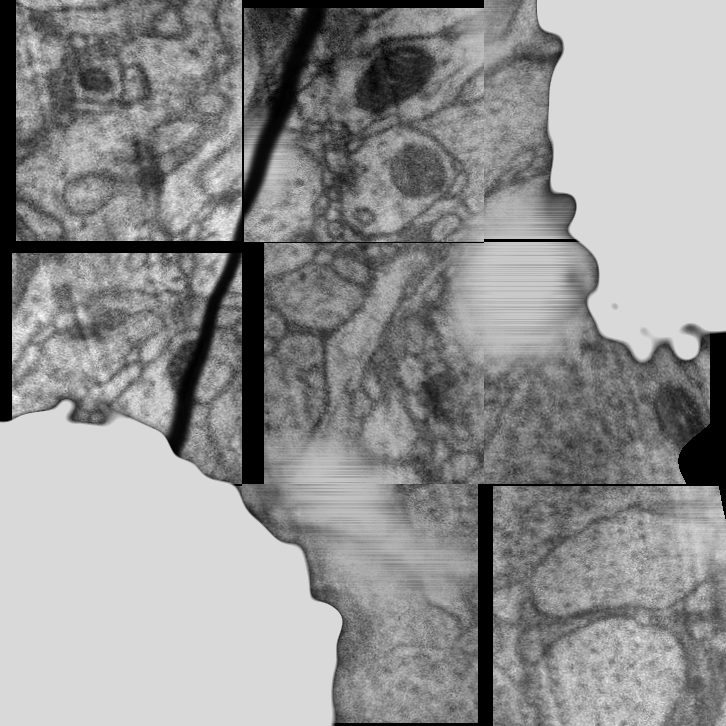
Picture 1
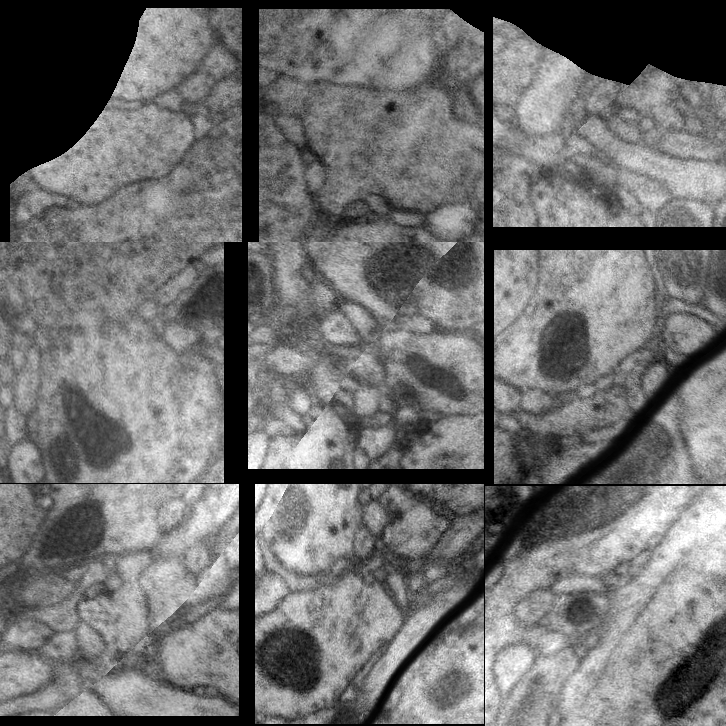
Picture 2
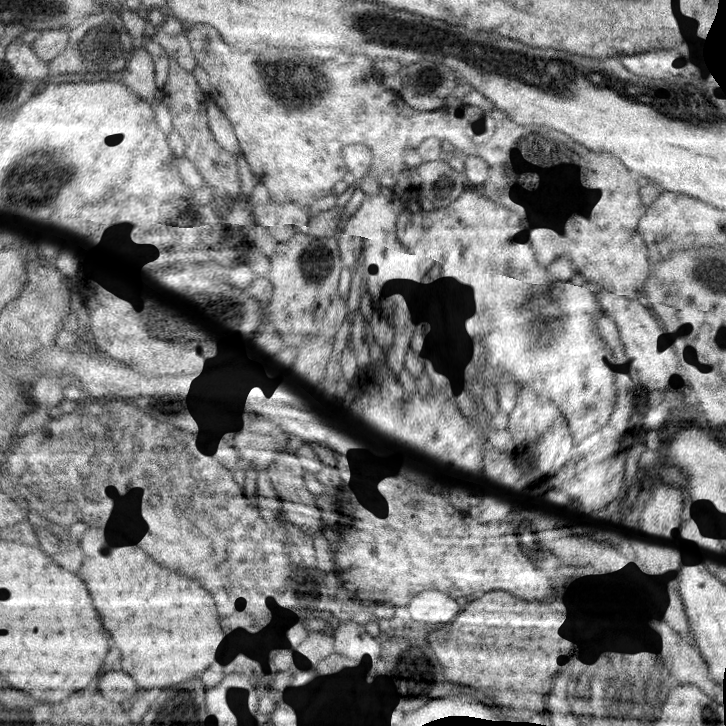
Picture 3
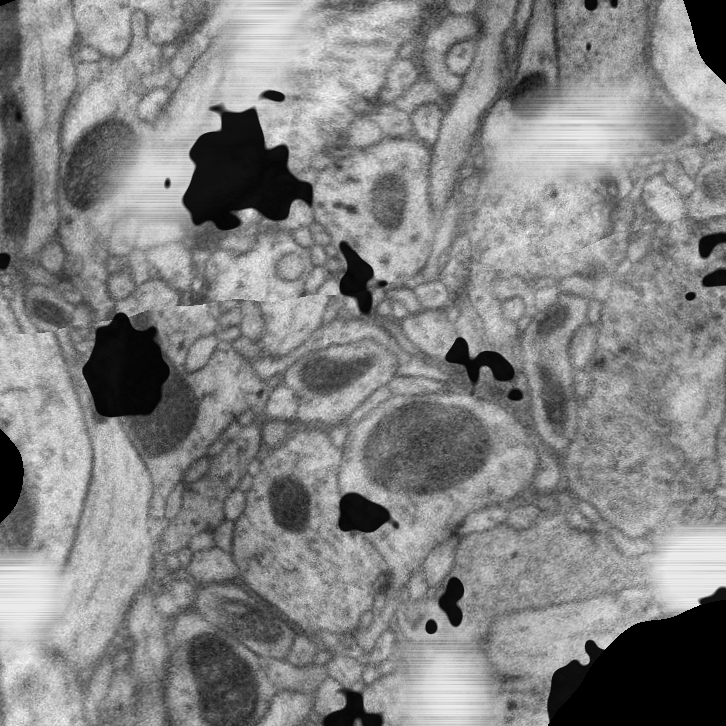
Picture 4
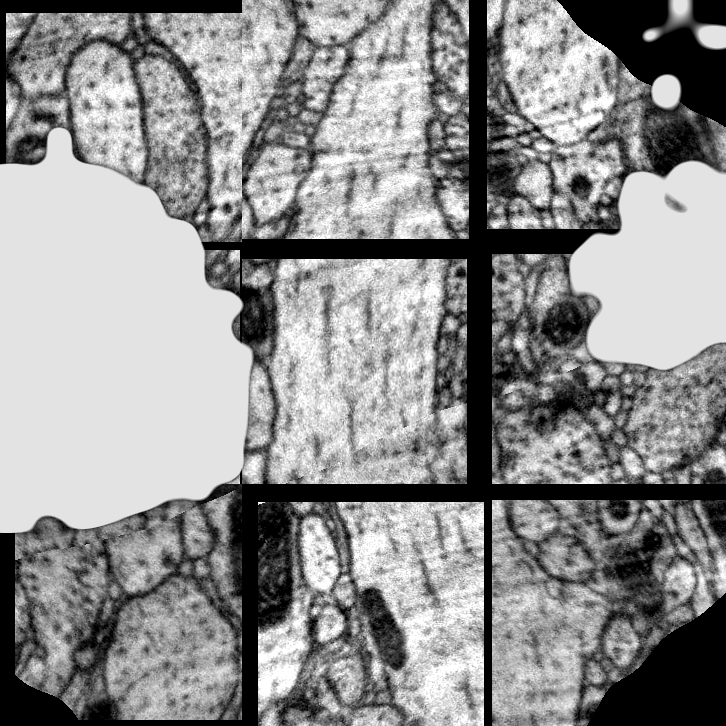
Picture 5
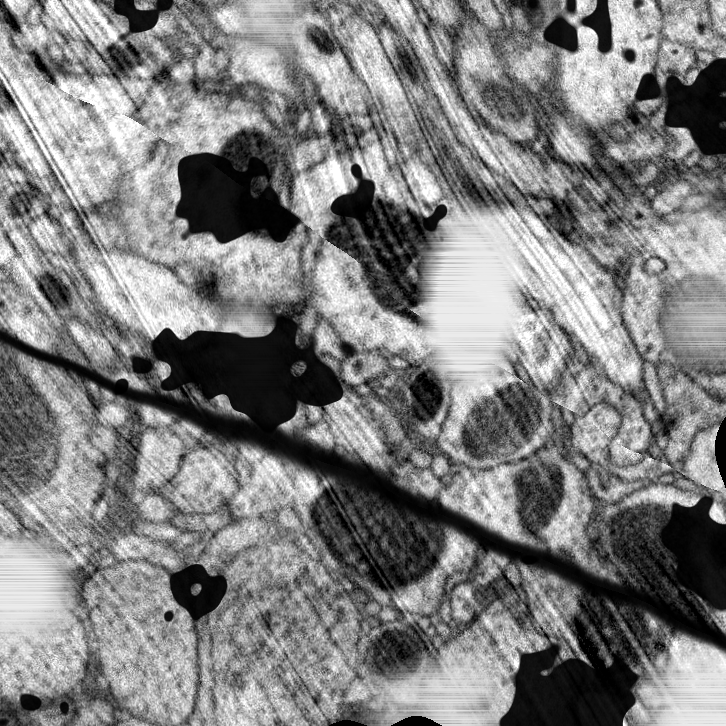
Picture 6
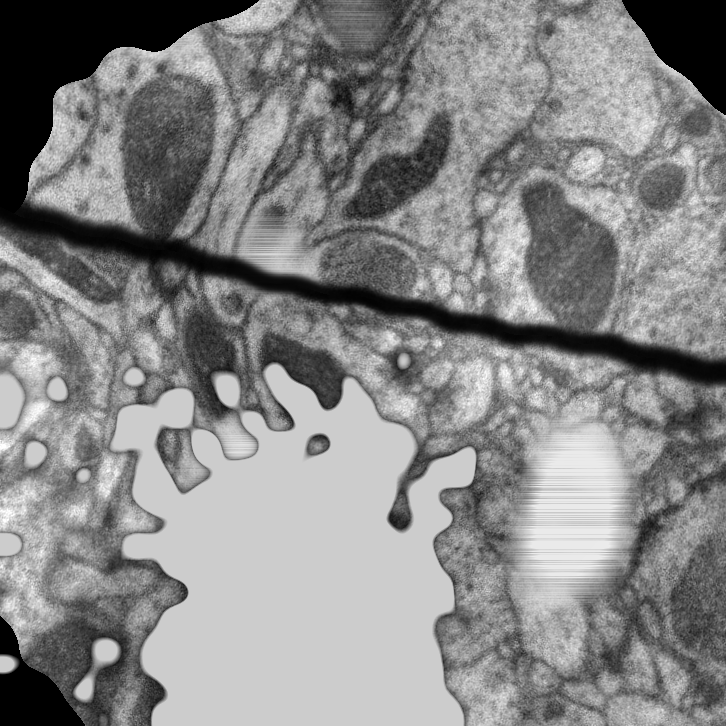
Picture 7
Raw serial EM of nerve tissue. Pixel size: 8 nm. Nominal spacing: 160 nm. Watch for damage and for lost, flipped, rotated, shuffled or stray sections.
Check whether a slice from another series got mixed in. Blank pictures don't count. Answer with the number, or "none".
5

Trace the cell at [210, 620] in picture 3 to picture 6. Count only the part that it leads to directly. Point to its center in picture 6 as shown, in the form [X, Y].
[145, 624]

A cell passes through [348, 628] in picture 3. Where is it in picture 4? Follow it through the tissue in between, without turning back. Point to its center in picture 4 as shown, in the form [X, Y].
[668, 206]

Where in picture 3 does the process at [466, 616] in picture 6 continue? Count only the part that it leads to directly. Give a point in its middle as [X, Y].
[432, 607]

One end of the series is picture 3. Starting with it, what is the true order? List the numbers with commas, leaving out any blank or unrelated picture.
3, 4, 2, 1, 7, 6

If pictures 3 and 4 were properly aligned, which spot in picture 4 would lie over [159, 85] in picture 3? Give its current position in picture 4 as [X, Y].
[215, 534]

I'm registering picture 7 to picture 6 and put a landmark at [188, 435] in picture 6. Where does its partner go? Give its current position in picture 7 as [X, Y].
[636, 432]

